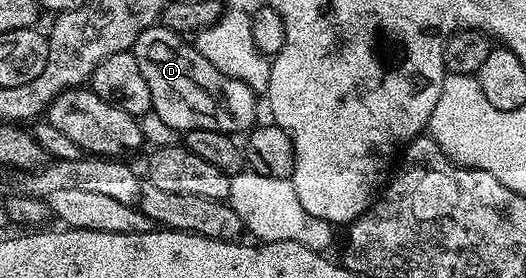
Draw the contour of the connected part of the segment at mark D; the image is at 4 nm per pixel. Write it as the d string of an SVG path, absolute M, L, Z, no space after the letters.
M157 23L138 35L130 51L134 59L138 59L138 67L150 87L152 112L157 113L162 123L171 129L205 129L244 135L257 124L258 93L247 83L218 71L214 64L207 62L199 53L195 44L181 34Z

